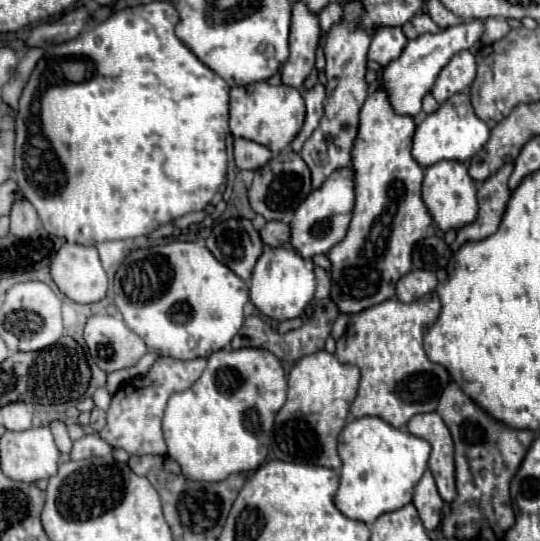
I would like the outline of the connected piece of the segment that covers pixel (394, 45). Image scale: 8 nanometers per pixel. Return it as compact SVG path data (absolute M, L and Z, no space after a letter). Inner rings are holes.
M400 27L378 29L374 33L374 37L372 37L372 43L370 43L370 49L368 49L368 59L376 61L376 63L380 63L384 67L402 53L406 41L408 39L404 37Z

